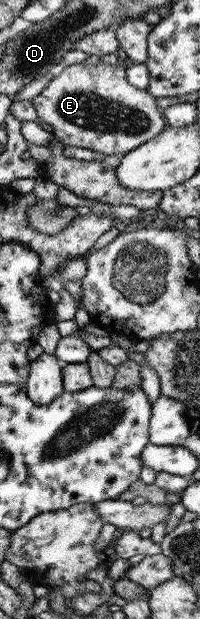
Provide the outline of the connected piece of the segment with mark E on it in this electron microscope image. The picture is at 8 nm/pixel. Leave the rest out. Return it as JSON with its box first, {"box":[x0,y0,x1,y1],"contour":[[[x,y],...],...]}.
{"box":[32,62,167,156],"contour":[[[99,62],[96,65],[93,64],[73,64],[66,67],[59,68],[58,72],[54,75],[52,80],[48,83],[48,86],[44,88],[42,93],[38,97],[32,99],[32,106],[34,106],[34,120],[38,125],[42,125],[44,128],[51,130],[53,135],[62,143],[77,148],[92,150],[96,153],[101,153],[104,156],[123,156],[130,151],[141,147],[143,143],[149,142],[150,139],[156,138],[167,126],[165,118],[162,117],[158,107],[156,105],[156,99],[148,94],[142,88],[133,87],[127,80],[126,71],[122,67],[117,67],[116,64],[110,65],[103,62]]]}

